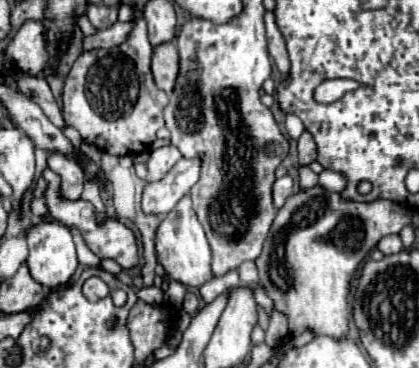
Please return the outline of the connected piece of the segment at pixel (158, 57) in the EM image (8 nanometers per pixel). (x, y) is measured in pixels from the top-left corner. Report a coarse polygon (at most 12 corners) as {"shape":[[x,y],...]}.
{"shape":[[172,42],[154,48],[152,74],[160,90],[174,90],[178,48]]}

